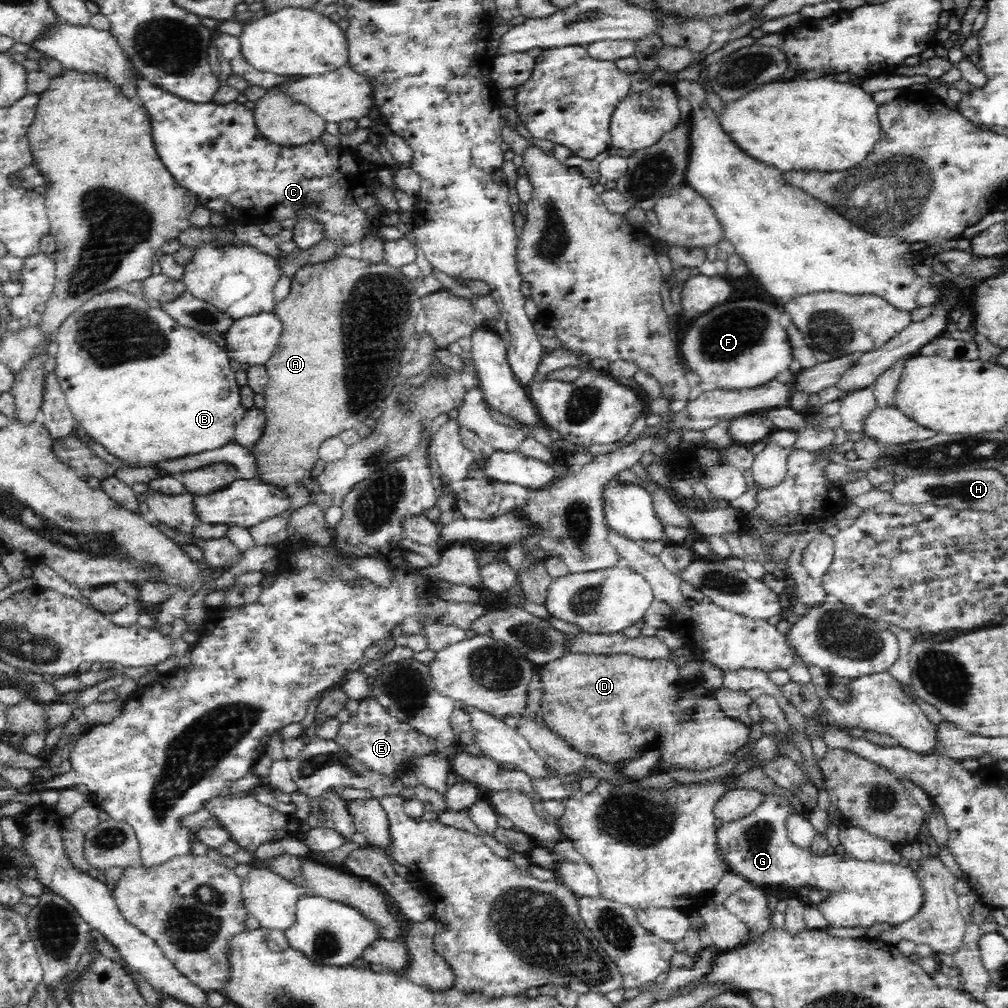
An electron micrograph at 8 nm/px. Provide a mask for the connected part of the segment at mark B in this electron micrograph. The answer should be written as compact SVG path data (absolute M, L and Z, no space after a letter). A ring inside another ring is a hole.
M126 287L107 290L87 300L62 322L54 340L58 345L58 352L54 358L54 371L71 414L74 416L76 426L86 431L110 455L114 455L116 459L127 464L127 467L148 467L164 460L182 458L188 454L199 454L214 450L214 448L222 448L221 446L226 446L232 442L232 438L235 437L236 426L247 412L247 409L242 406L241 388L234 377L234 370L230 365L231 358L225 350L225 345L201 332L182 326L161 308L149 307L143 299L130 293Z

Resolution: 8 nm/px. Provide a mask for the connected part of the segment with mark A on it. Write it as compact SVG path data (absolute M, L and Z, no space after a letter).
M344 255L328 263L304 265L293 274L289 295L273 308L273 313L277 314L279 320L283 322L283 331L278 346L273 350L272 356L265 362L269 374L269 381L263 393L265 397L263 410L266 414L266 427L258 442L250 446L257 467L256 477L262 483L284 490L290 484L310 486L310 490L314 490L314 474L312 472L317 460L320 458L320 445L328 438L336 438L342 432L364 424L365 420L371 417L373 410L379 408L377 402L383 401L390 394L391 389L395 386L392 380L399 374L398 368L401 365L404 344L413 336L414 326L419 318L419 312L422 310L422 302L415 293L415 287L416 284L413 280L406 277L401 269L390 266L386 262L370 264L364 260Z

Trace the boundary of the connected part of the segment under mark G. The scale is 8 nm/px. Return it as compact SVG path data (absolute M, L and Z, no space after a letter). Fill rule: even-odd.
M765 794L762 804L754 812L744 818L722 822L720 828L716 830L717 841L725 852L725 862L729 871L740 877L746 882L756 885L770 886L783 885L784 888L798 892L803 887L812 887L819 890L827 890L830 897L818 908L823 913L829 926L853 928L855 926L864 929L874 926L874 924L888 923L891 926L908 922L920 914L926 895L920 885L917 872L910 866L900 866L890 864L890 862L878 862L878 860L868 860L862 862L852 856L844 854L838 850L837 855L814 854L809 848L796 846L788 836L786 820L796 814L792 805L782 797L782 795Z

